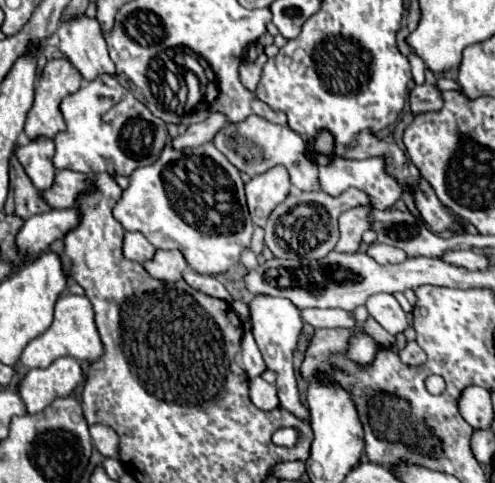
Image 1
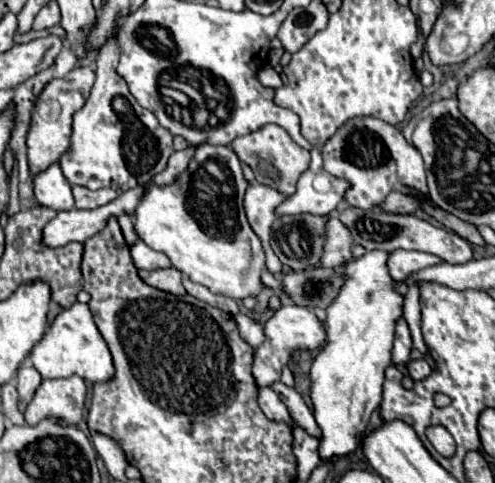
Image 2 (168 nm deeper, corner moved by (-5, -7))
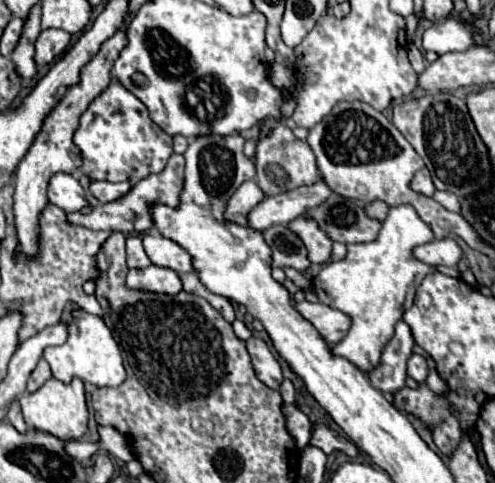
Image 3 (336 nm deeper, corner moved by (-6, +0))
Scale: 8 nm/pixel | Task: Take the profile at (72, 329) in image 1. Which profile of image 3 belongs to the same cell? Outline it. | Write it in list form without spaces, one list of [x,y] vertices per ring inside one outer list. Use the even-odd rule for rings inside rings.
[[[84,309],[72,311],[66,343],[60,347],[46,347],[44,359],[52,369],[52,377],[56,377],[62,383],[70,383],[72,377],[80,377],[82,381],[88,381],[96,387],[116,387],[126,379],[122,355],[120,355],[118,343],[112,339],[110,329],[98,315],[86,313]]]

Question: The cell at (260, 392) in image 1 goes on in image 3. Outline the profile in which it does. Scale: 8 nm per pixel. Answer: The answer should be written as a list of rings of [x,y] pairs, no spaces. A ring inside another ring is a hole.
[[[284,403],[282,411],[286,413],[286,429],[294,439],[310,439],[310,419],[296,409],[294,405]]]

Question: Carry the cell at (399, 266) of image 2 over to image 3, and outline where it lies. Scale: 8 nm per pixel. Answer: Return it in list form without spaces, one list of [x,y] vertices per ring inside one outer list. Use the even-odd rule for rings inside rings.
[[[446,237],[440,241],[430,241],[424,245],[418,245],[414,249],[414,259],[428,263],[428,265],[448,265],[448,267],[456,267],[458,261],[462,257],[462,249],[456,245],[454,239]]]

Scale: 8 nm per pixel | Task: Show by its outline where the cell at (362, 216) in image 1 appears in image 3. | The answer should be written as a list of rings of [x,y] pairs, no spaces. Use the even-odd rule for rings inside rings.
[[[298,217],[288,223],[288,227],[304,241],[308,249],[308,257],[312,263],[328,263],[332,253],[332,243],[326,233],[322,233],[322,227],[318,221],[310,221],[310,217]]]

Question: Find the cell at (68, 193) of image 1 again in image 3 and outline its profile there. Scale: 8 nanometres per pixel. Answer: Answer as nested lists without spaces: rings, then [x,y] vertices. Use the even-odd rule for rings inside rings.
[[[90,181],[90,195],[94,195],[100,203],[108,203],[114,201],[118,197],[122,197],[124,193],[128,193],[132,187],[132,183],[124,181],[124,183],[110,183],[110,181]]]

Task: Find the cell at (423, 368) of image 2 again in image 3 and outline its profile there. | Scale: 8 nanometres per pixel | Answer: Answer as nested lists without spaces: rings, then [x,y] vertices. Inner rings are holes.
[[[412,355],[408,359],[408,375],[418,381],[418,383],[424,383],[426,377],[428,377],[428,365],[426,365],[426,359],[422,355]]]

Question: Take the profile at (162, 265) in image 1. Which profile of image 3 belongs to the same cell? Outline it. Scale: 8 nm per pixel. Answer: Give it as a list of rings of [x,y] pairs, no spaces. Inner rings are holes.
[[[150,265],[146,269],[130,269],[126,283],[132,289],[166,293],[166,295],[176,295],[182,291],[182,281],[178,273],[158,265]]]

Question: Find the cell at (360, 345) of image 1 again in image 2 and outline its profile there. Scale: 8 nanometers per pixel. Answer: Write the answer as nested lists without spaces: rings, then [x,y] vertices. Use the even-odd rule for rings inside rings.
[[[371,250],[365,252],[361,258],[347,262],[343,270],[343,286],[335,300],[327,306],[327,344],[317,354],[311,366],[311,400],[313,400],[313,414],[317,424],[321,426],[323,440],[319,452],[323,460],[335,456],[345,456],[357,448],[361,436],[367,430],[367,422],[371,412],[381,404],[381,390],[385,380],[385,368],[391,364],[391,348],[395,338],[395,322],[403,316],[403,294],[399,294],[393,286],[393,278],[387,270],[389,252],[385,250]]]

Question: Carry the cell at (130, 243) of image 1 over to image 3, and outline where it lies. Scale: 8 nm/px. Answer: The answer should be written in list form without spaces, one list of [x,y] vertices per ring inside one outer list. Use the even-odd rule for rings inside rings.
[[[144,233],[142,243],[144,243],[144,251],[146,251],[148,259],[154,265],[174,269],[176,273],[194,271],[190,255],[178,243],[166,239],[162,235],[156,235],[156,233]]]

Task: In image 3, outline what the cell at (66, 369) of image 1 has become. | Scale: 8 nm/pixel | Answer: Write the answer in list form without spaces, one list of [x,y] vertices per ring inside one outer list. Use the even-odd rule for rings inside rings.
[[[52,377],[38,391],[22,395],[20,407],[22,407],[22,415],[28,427],[48,431],[60,439],[78,439],[88,431],[88,409],[86,409],[86,397],[84,397],[84,383],[78,377],[74,377],[72,383],[62,383]]]

